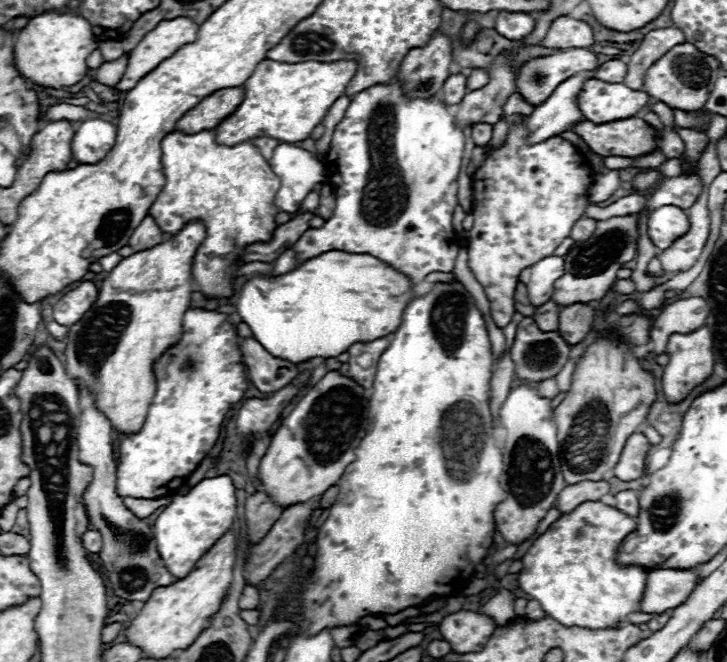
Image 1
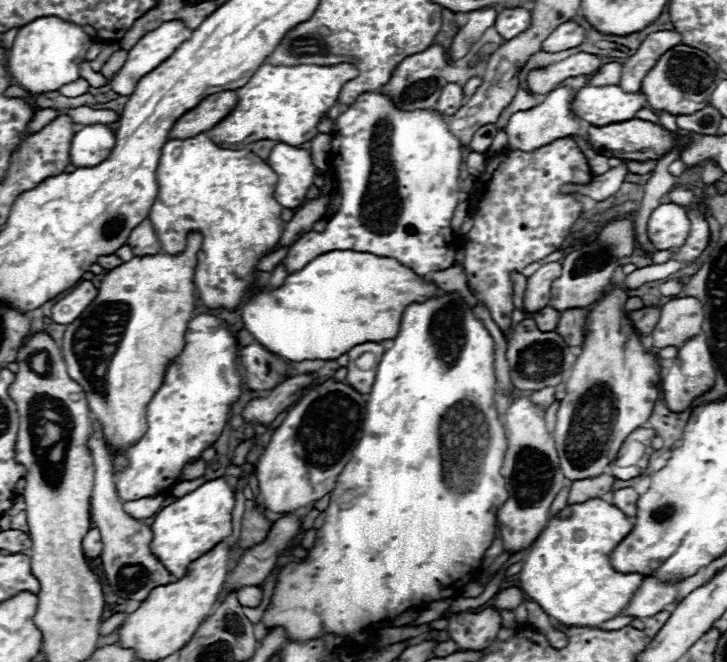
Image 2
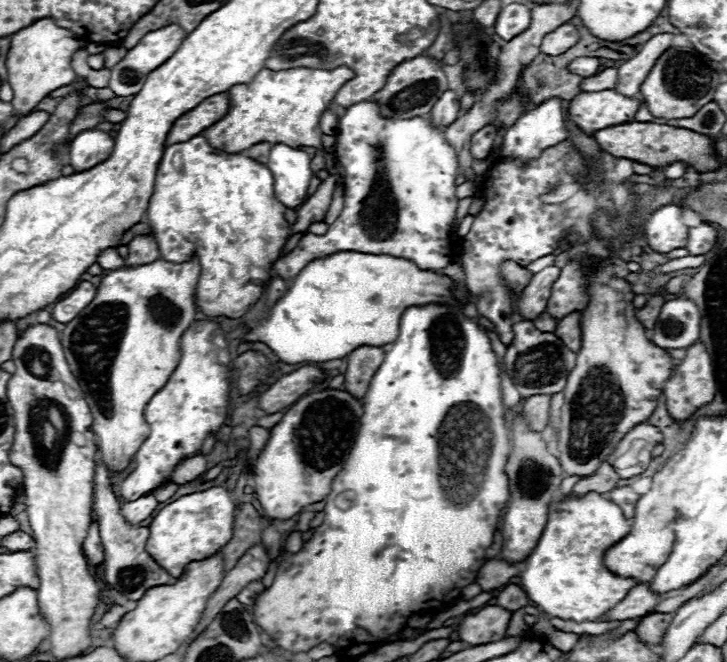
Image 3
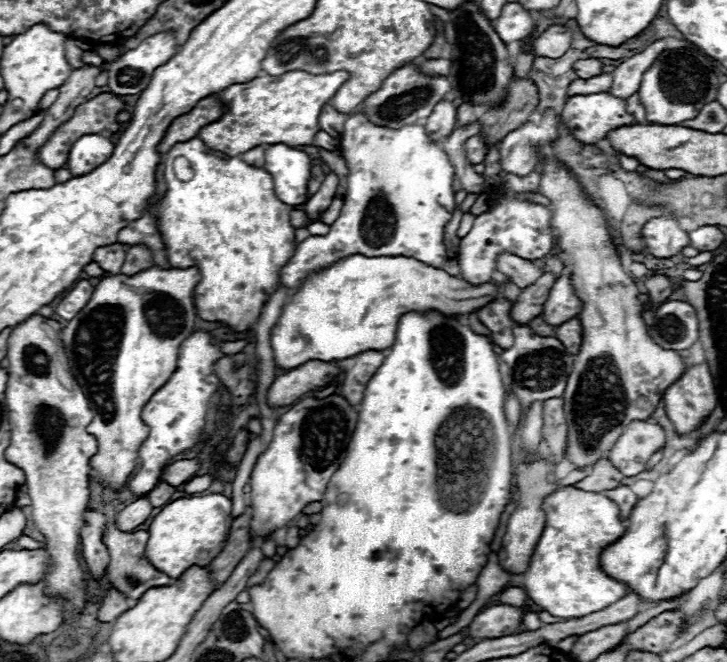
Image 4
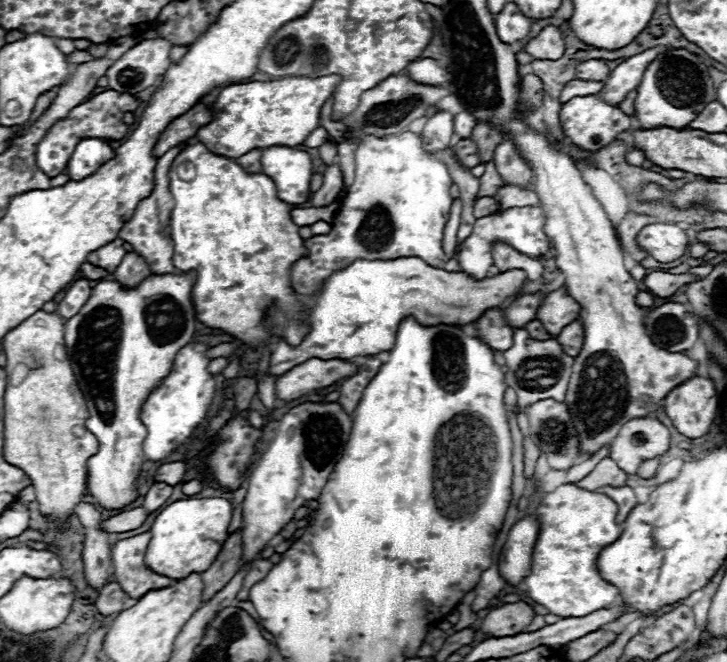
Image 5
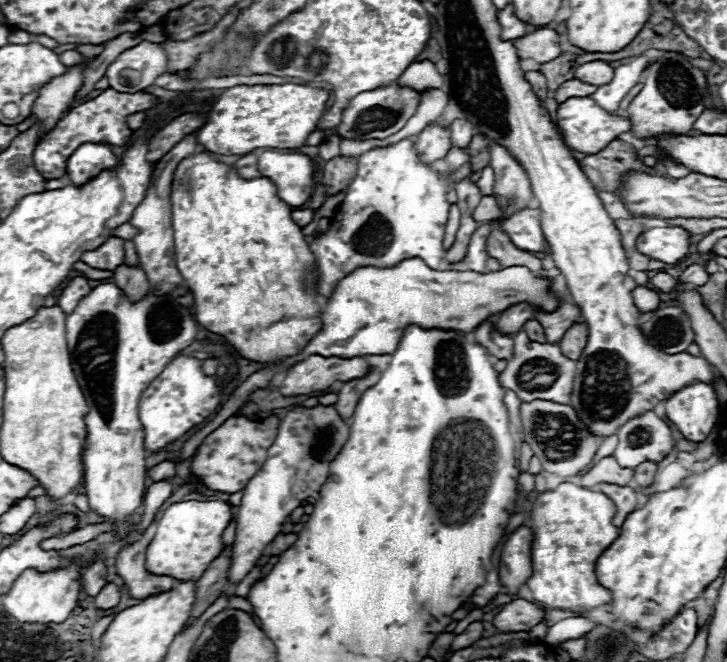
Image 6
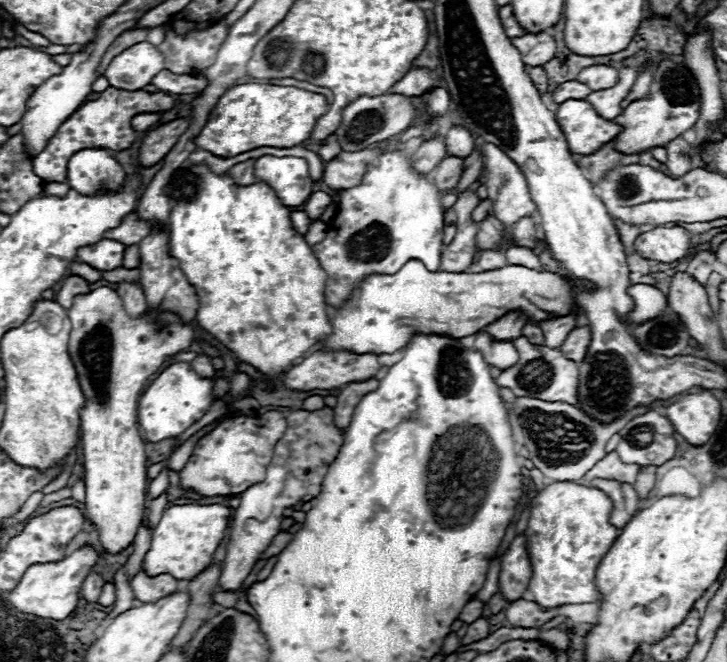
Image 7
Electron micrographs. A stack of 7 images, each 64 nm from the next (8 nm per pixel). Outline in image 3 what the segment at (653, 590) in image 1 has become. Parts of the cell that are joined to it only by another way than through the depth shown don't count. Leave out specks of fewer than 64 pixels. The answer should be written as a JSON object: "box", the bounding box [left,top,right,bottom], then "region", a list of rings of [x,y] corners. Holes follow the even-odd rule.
{"box":[602,586,662,622],"region":[[[636,586],[632,588],[632,592],[628,592],[628,596],[620,604],[616,604],[616,608],[612,608],[612,612],[606,612],[602,622],[642,618],[648,612],[652,612],[660,598],[662,598],[660,594],[652,594],[646,586]]]}

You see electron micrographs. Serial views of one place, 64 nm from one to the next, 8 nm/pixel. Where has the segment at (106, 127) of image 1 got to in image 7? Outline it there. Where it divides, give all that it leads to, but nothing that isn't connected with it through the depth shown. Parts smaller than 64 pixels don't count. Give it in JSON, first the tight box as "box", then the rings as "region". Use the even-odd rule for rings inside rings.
{"box":[68,148,124,196],"region":[[[104,148],[80,150],[68,162],[68,186],[82,196],[92,196],[100,188],[118,192],[124,178],[122,166]]]}

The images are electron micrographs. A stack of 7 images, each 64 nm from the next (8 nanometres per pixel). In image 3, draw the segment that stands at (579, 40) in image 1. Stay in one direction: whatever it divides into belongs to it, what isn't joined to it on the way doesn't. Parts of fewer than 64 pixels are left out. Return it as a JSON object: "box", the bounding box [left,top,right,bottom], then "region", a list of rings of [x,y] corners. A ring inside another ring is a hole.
{"box":[540,24,578,56],"region":[[[562,24],[554,32],[548,32],[540,44],[540,52],[548,56],[558,56],[560,52],[566,52],[572,48],[572,44],[578,42],[578,30],[572,24]]]}

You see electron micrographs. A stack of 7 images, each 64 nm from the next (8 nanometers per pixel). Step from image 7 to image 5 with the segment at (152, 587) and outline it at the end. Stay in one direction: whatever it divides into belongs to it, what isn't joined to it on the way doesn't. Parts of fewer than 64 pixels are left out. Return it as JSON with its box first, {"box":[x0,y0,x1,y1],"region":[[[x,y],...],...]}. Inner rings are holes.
{"box":[112,534,176,598],"region":[[[140,534],[136,538],[120,540],[112,546],[112,566],[114,566],[114,578],[118,580],[120,588],[130,598],[142,598],[150,590],[160,590],[176,584],[176,580],[168,576],[160,576],[146,568],[144,564],[144,552],[150,542],[152,534]]]}

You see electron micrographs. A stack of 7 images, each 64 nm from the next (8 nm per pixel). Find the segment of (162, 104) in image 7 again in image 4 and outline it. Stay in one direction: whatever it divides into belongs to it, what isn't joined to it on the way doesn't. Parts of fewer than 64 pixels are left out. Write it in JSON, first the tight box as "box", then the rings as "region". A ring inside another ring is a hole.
{"box":[40,92,126,170],"region":[[[104,92],[104,94],[98,94],[96,98],[80,104],[80,108],[76,108],[76,112],[72,114],[70,120],[66,120],[62,126],[58,126],[58,130],[46,140],[46,144],[40,148],[40,160],[44,166],[52,168],[52,170],[60,170],[66,160],[68,160],[68,154],[70,154],[70,148],[72,144],[84,136],[84,134],[100,134],[104,130],[108,132],[118,132],[122,128],[122,124],[116,120],[118,112],[122,112],[126,108],[126,102],[122,100],[122,96],[118,94],[110,94],[110,92]]]}

